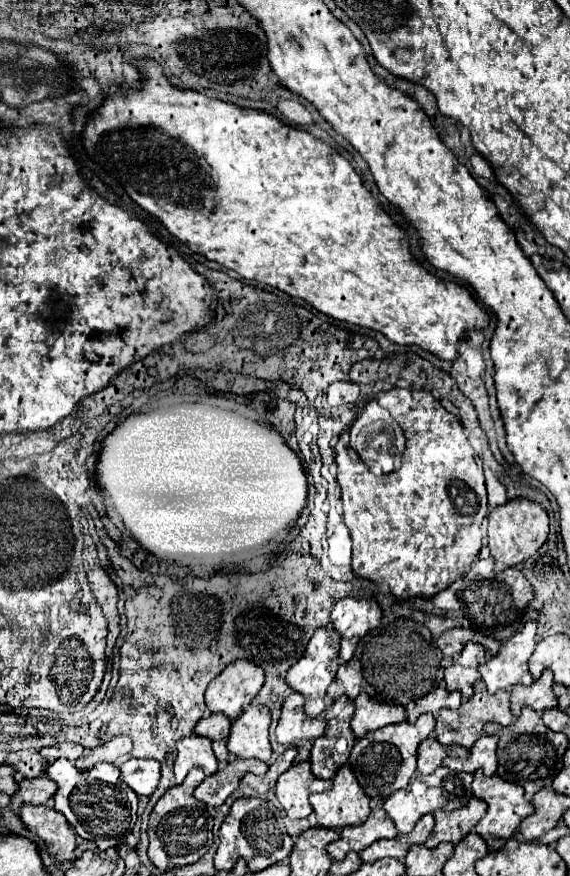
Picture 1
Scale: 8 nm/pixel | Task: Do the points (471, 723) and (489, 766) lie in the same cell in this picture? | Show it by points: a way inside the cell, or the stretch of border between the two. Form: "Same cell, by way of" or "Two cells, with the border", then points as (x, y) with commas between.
Two cells, with the border (470, 750), (475, 745), (475, 742), (478, 741), (480, 737), (483, 737), (485, 734)

